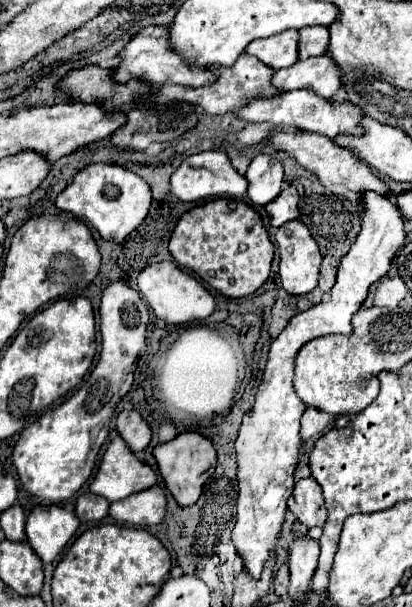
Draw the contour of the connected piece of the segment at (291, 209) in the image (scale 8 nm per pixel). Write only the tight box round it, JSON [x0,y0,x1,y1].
[264,184,300,228]

